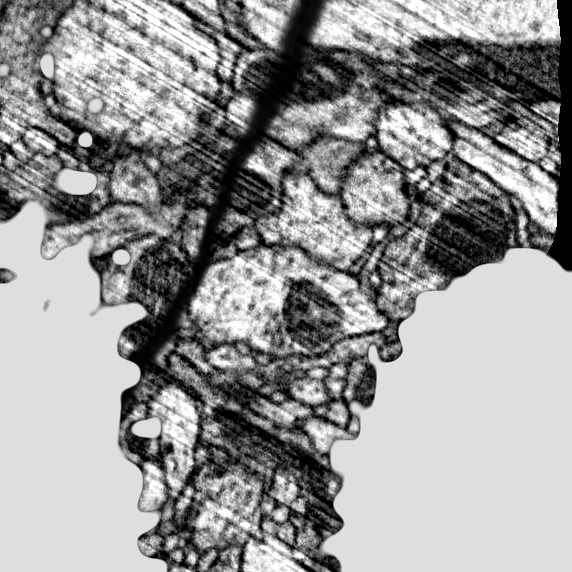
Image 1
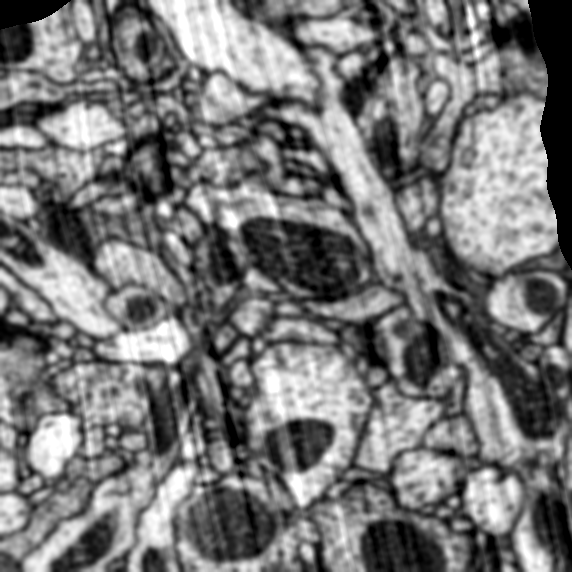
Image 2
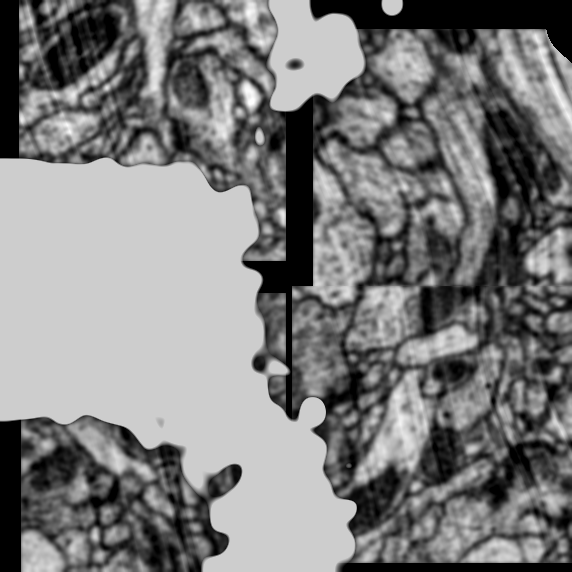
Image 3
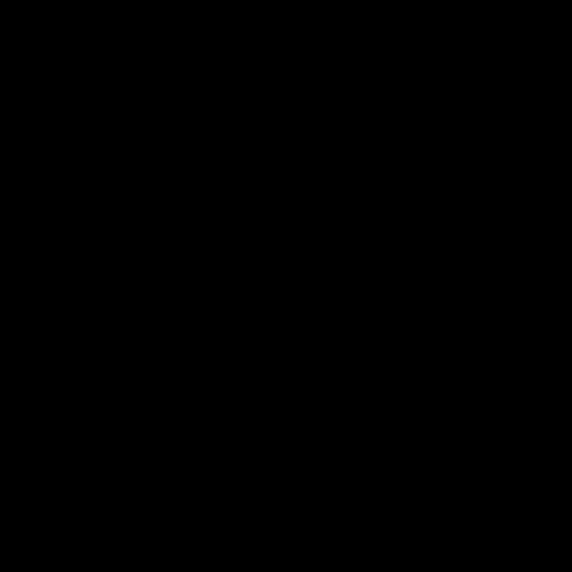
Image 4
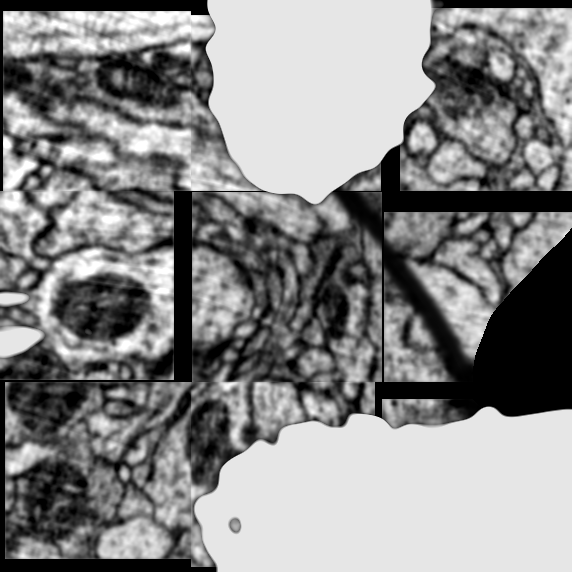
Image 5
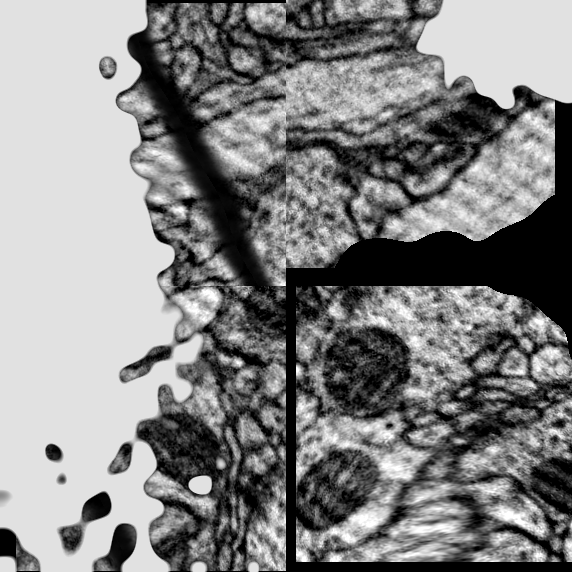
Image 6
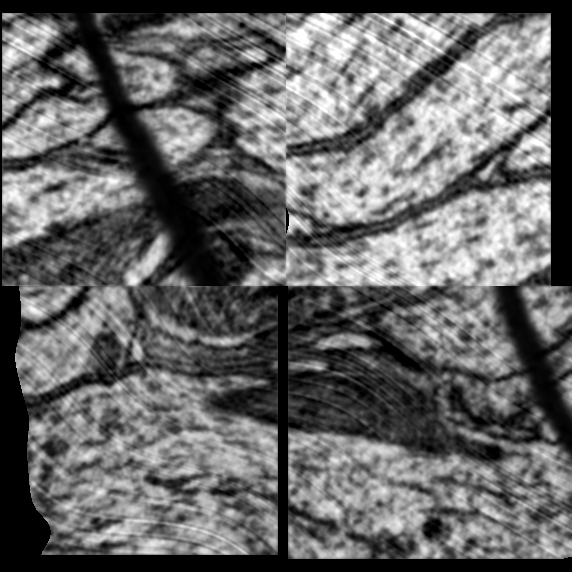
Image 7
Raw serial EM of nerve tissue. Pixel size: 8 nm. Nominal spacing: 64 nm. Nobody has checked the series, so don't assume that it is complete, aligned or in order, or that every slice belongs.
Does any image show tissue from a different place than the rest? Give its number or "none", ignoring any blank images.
7

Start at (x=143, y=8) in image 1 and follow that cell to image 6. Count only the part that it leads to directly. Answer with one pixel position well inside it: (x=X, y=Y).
(x=288, y=223)

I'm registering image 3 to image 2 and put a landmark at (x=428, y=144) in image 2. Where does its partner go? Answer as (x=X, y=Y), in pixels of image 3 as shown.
(x=226, y=52)

